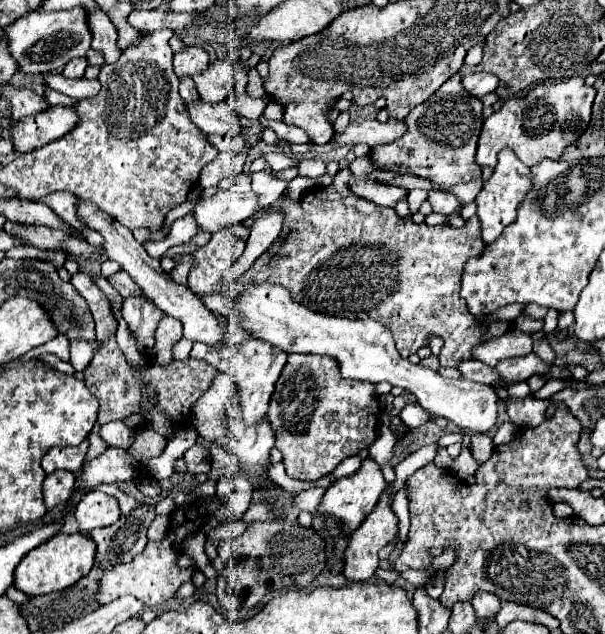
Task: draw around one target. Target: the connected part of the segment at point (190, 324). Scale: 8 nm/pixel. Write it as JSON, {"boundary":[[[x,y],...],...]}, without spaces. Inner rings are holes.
{"boundary":[[[80,200],[78,216],[86,222],[88,228],[94,228],[94,230],[98,230],[104,236],[104,248],[106,248],[110,260],[116,260],[122,266],[122,270],[126,270],[130,274],[130,278],[140,286],[140,290],[150,300],[154,300],[156,306],[164,314],[168,314],[168,316],[172,316],[172,318],[176,318],[176,320],[180,320],[184,324],[184,338],[194,340],[194,342],[204,342],[208,346],[224,346],[226,344],[226,340],[224,340],[226,326],[214,316],[212,310],[208,310],[204,306],[204,302],[200,300],[200,296],[196,296],[188,286],[176,284],[168,276],[168,272],[164,272],[160,268],[160,260],[158,258],[152,258],[144,250],[144,246],[134,238],[134,234],[132,234],[130,228],[126,228],[126,226],[118,224],[116,220],[108,218],[108,214],[104,214],[96,204],[84,202],[84,200]]]}

